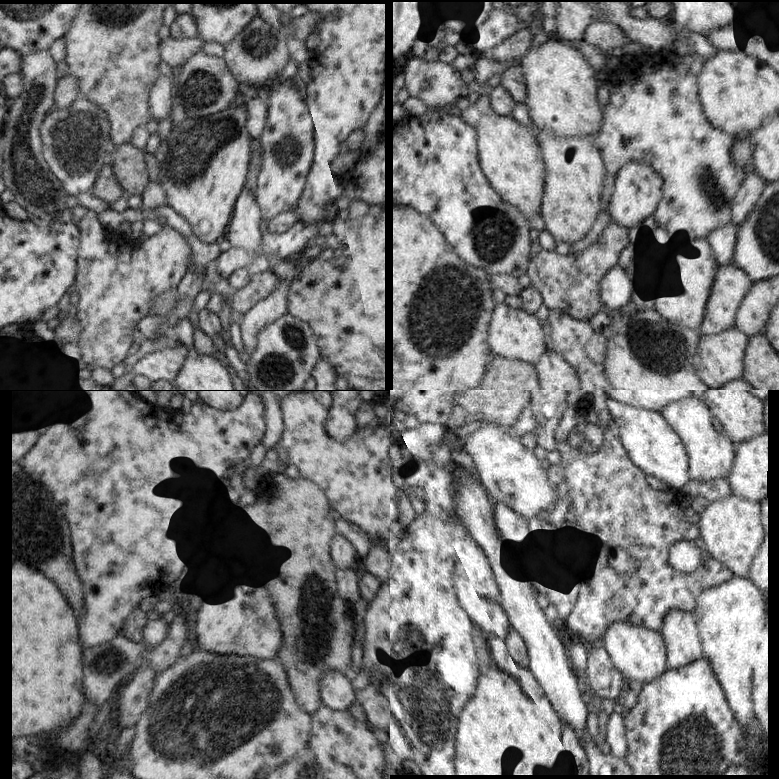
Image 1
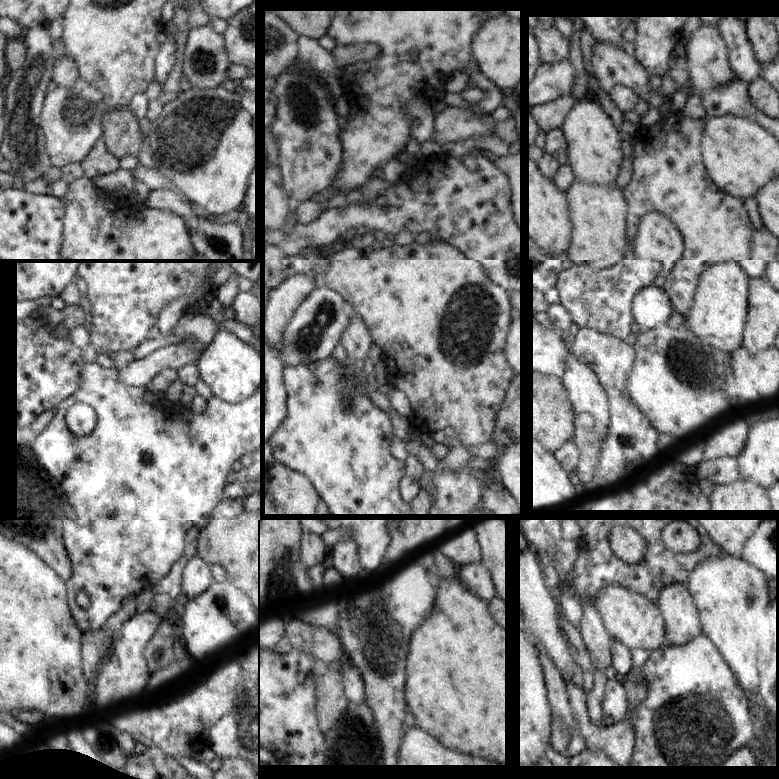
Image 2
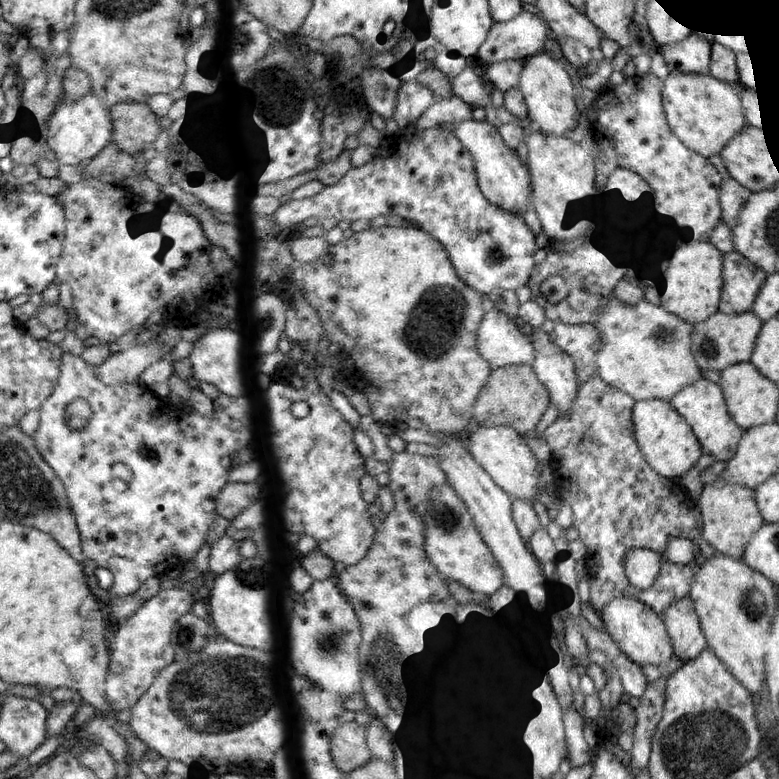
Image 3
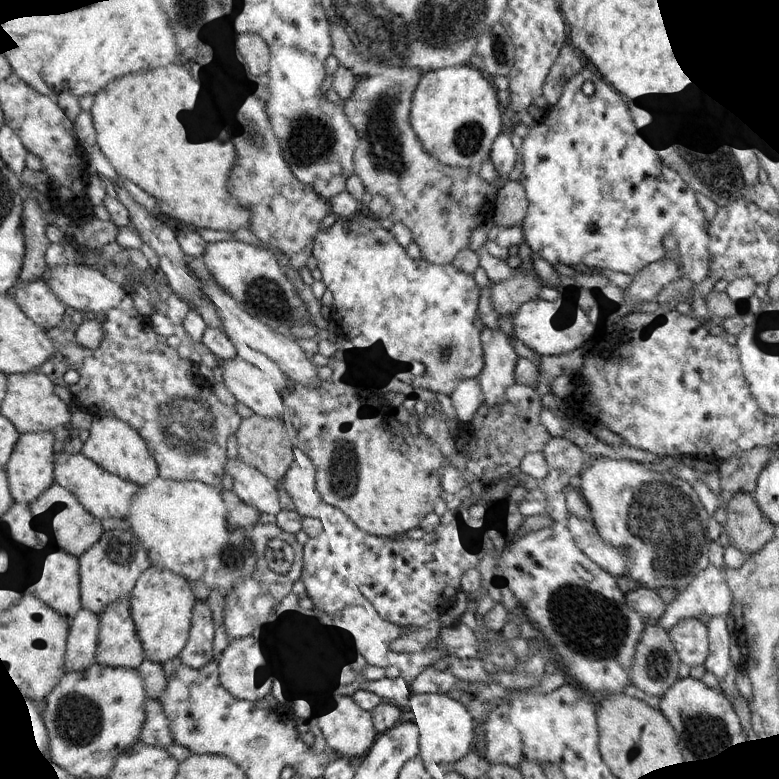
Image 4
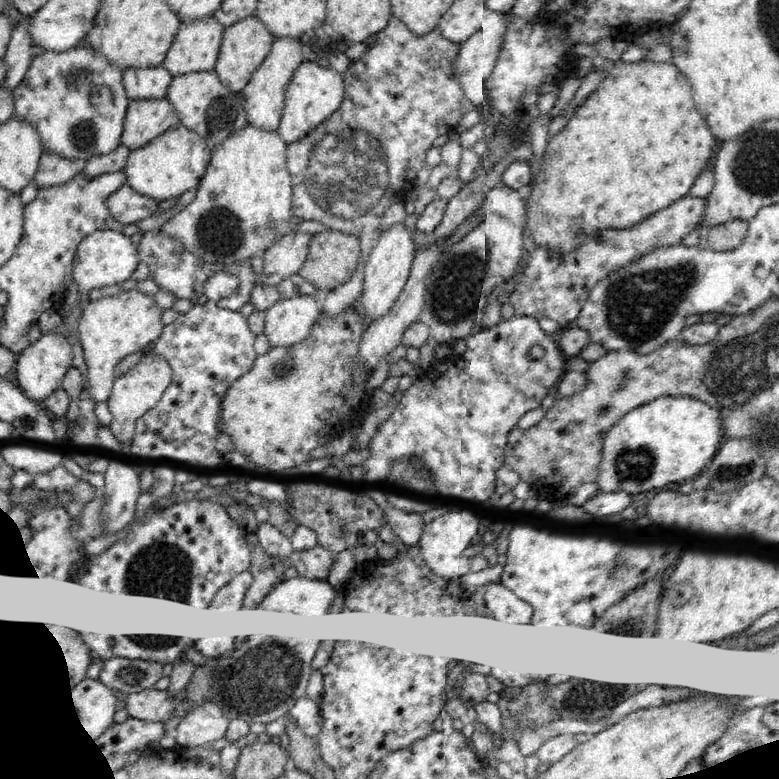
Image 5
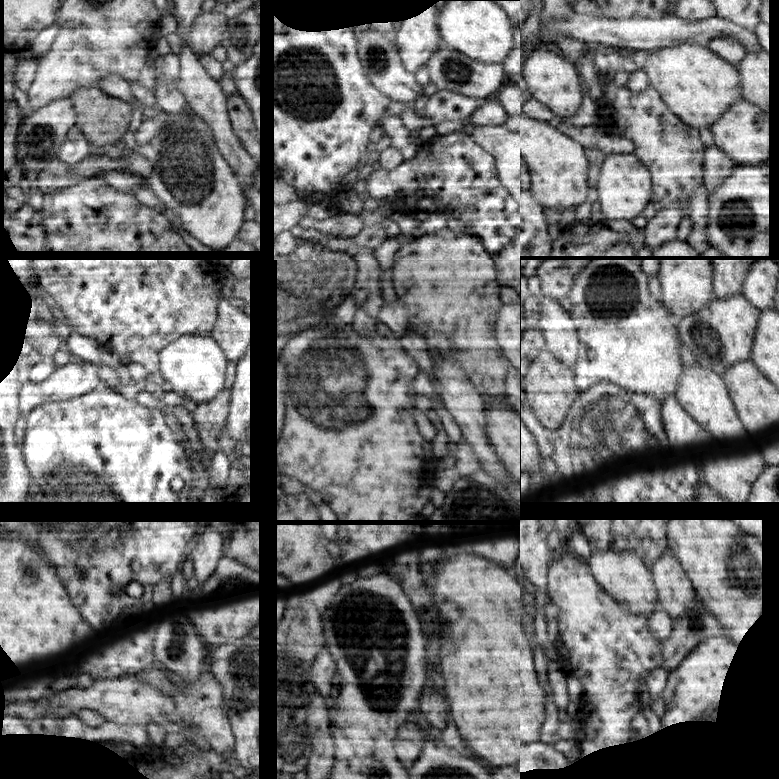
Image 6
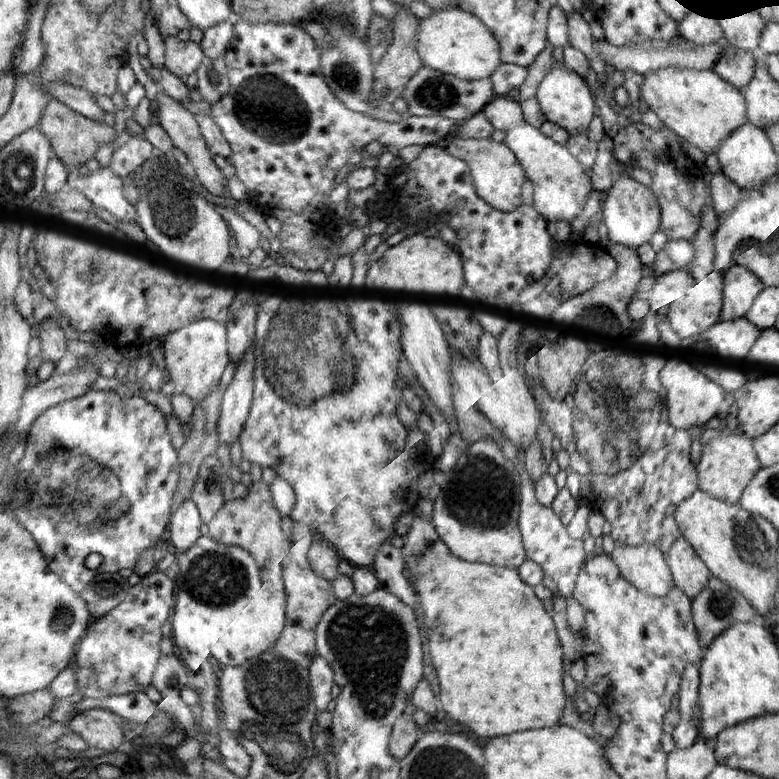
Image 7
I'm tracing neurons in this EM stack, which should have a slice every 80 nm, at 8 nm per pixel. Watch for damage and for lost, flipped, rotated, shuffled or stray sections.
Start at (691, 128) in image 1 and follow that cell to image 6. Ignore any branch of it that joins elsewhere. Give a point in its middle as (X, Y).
(674, 154)

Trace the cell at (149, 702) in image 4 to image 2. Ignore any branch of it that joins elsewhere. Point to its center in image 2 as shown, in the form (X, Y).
(766, 248)

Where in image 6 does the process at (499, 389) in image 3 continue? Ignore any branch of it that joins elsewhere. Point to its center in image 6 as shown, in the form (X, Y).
(551, 386)

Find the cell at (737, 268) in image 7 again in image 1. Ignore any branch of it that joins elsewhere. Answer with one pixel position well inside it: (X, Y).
(730, 286)

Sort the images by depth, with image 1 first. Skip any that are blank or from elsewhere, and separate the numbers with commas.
1, 2, 3, 4, 5, 6, 7

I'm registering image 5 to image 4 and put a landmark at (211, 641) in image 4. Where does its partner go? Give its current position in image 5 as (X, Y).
(139, 217)

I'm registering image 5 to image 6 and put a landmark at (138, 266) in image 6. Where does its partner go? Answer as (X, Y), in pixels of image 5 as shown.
(381, 657)

